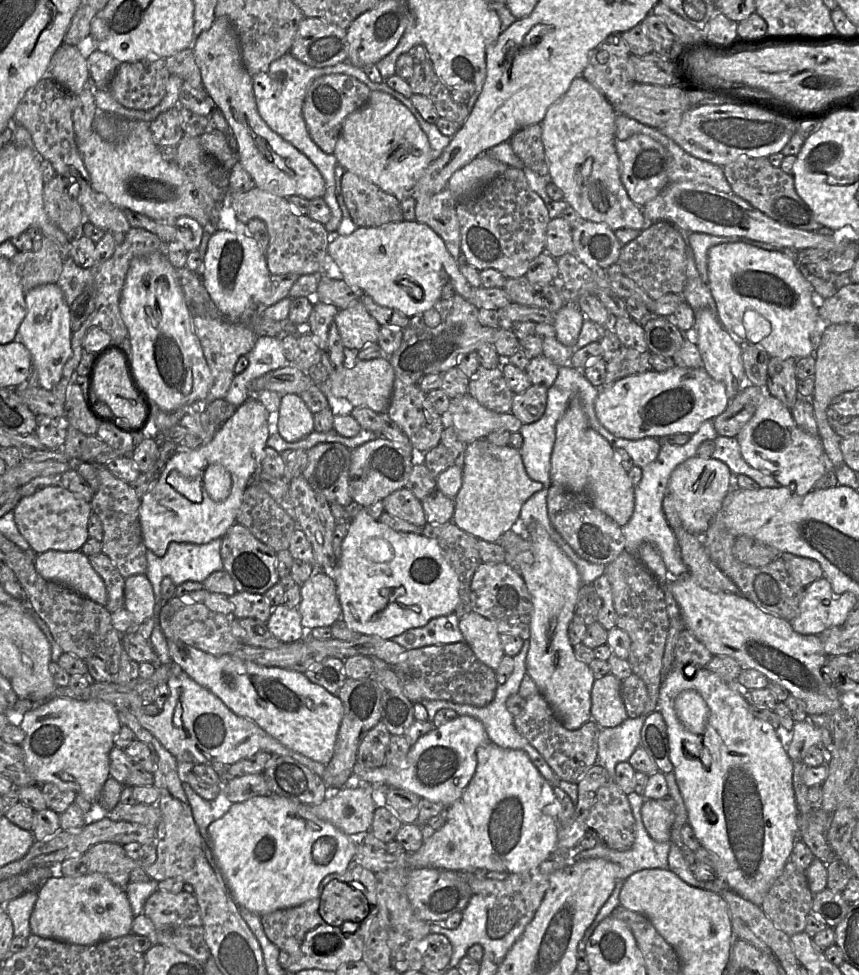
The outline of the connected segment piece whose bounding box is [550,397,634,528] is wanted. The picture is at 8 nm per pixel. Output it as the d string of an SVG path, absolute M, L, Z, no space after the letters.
M576 397L570 401L555 427L550 479L553 485L572 493L586 495L596 509L611 518L621 528L628 523L634 512L634 486L628 478L628 473L621 466L610 443L589 425L580 398Z

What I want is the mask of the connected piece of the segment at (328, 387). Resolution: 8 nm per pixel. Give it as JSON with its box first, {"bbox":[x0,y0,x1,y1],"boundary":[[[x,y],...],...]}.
{"bbox":[318,357,395,413],"boundary":[[[388,357],[370,360],[349,359],[342,369],[330,373],[324,384],[318,385],[328,396],[347,399],[353,407],[361,406],[372,409],[378,413],[386,413],[390,404],[395,372]]]}

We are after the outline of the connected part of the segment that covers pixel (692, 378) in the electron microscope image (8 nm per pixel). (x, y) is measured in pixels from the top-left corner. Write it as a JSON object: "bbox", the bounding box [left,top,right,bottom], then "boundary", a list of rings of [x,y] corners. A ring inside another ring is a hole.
{"bbox":[594,366,730,440],"boundary":[[[674,366],[665,372],[649,370],[627,376],[609,388],[600,388],[594,409],[600,424],[611,434],[639,440],[678,433],[693,435],[702,423],[724,412],[730,401],[725,385],[714,380],[703,368]]]}

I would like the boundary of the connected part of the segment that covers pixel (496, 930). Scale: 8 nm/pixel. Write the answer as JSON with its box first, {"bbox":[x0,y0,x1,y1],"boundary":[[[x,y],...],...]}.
{"bbox":[457,858,567,939],"boundary":[[[549,858],[530,870],[509,874],[504,880],[478,880],[478,877],[469,875],[469,873],[457,873],[469,886],[472,894],[479,893],[484,897],[487,906],[487,934],[490,938],[499,939],[508,934],[523,916],[529,913],[535,914],[550,886],[551,875],[565,866],[567,865],[562,865]]]}

